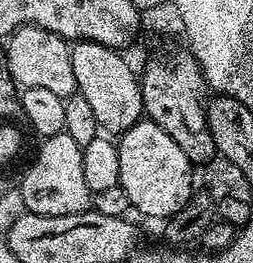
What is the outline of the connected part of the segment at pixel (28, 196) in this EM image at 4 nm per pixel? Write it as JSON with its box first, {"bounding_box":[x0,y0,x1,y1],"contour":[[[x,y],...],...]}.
{"bounding_box":[20,131,92,215],"contour":[[[64,131],[45,138],[41,142],[34,162],[26,169],[20,188],[28,213],[36,215],[76,215],[91,208],[92,195],[84,179],[84,155],[82,146],[76,144],[72,135]]]}

